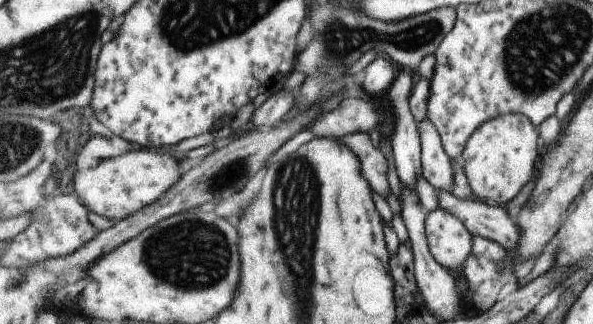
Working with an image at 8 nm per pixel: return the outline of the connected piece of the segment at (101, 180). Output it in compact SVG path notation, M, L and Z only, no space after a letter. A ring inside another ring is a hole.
M171 150L165 152L129 151L127 155L103 159L99 165L77 171L70 188L74 188L81 203L89 211L109 217L116 223L137 214L143 207L156 203L157 199L181 181L181 157Z

